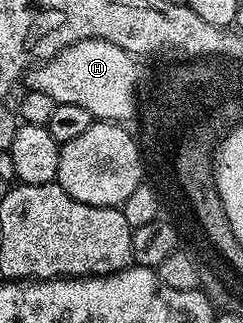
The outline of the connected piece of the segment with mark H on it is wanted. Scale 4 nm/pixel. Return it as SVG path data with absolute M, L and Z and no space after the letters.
M85 38L81 42L71 44L66 50L61 50L55 57L48 58L39 66L34 66L25 75L23 82L26 87L35 92L47 92L53 102L63 104L79 104L79 108L87 108L94 119L106 122L124 123L133 113L138 113L137 85L141 82L141 70L137 67L138 59L123 48L111 44L107 40Z

